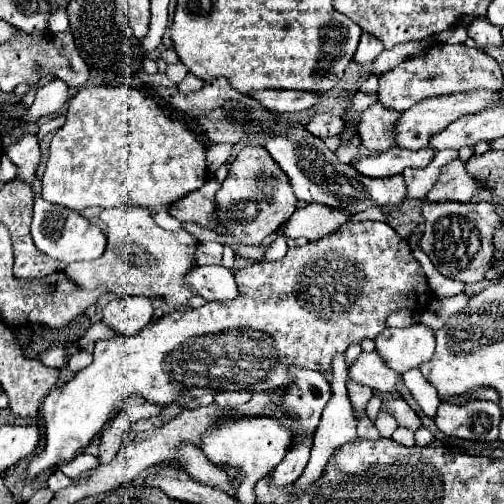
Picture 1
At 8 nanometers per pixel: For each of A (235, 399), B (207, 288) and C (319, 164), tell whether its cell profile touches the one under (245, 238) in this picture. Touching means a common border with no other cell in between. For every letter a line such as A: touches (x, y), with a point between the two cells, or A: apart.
A: apart
B: apart
C: touches (281, 169)

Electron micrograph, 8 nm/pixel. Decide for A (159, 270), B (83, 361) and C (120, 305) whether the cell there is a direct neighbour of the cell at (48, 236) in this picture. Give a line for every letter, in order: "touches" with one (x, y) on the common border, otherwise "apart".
A: touches (95, 258)
B: apart
C: apart

